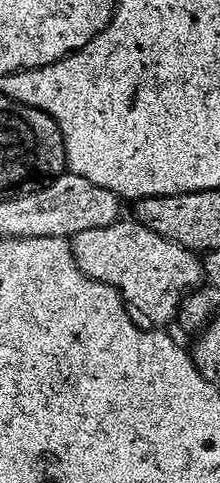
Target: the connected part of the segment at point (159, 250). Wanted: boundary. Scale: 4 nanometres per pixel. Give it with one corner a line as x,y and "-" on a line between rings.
122,219
117,222
117,224
112,225
111,227
101,227
96,229
95,231
83,231
80,233
78,237
72,238
71,241
73,247
73,254
77,259
77,266
80,267
81,270
85,273
86,277
90,277
91,279
95,279
99,283
103,283
104,285
109,285
112,287
115,292
121,294
121,298
126,303
126,306
130,310
136,311
138,314
139,312
142,313
143,316
146,317
149,321
154,321
154,326
157,327
169,327
165,325
169,325
178,320
181,306
185,304
186,297
189,296
190,293
193,292
194,289
198,288
202,284
203,281
203,261
200,256
194,250
185,249
181,245
176,245
173,241
168,241
167,239
163,239
159,234
155,231
151,231
147,227
143,227
142,225
138,225
136,220
133,219

